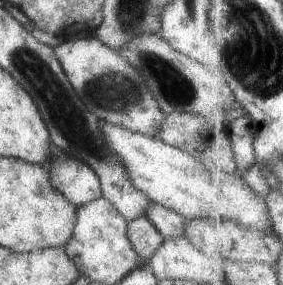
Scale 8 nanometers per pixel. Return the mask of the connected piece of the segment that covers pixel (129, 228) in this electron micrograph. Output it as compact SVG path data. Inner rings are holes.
M144 215L135 217L126 223L126 237L133 251L147 262L164 241Z

